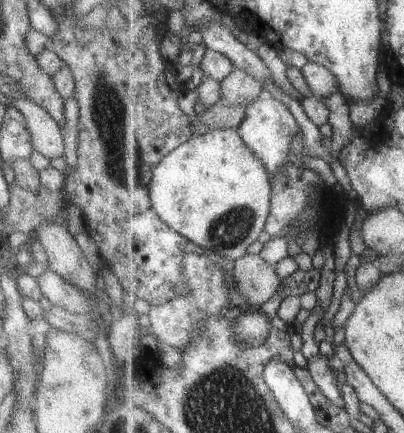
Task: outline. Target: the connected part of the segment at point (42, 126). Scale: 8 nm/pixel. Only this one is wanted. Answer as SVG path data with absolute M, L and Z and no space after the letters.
M9 93L11 107L15 107L26 122L33 152L52 160L64 154L64 134L59 125L44 108L29 99L16 99Z

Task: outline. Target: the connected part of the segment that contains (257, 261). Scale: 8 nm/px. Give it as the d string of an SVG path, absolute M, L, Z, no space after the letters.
M248 254L235 262L234 288L251 306L265 306L282 291L283 279L274 264L268 264L261 255Z

